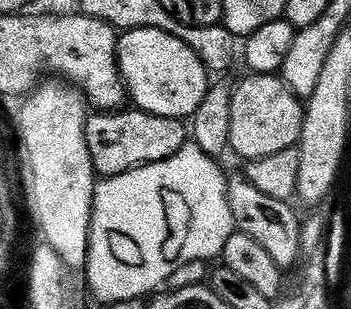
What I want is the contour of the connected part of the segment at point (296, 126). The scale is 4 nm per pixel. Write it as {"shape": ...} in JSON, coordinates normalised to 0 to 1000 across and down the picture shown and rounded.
{"shape":[[[707,233],[667,269],[652,320],[655,492],[692,508],[695,524],[812,489],[812,476],[840,469],[858,437],[866,330],[809,269],[792,236]]]}

